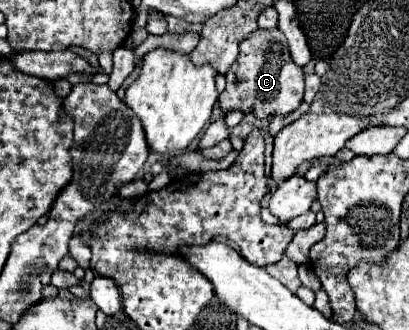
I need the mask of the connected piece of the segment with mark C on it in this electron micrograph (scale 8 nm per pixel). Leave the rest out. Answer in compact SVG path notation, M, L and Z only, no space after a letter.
M278 28L272 32L256 30L250 38L242 40L236 62L226 72L226 88L218 96L218 106L224 114L240 110L254 114L258 120L270 116L288 116L304 102L304 72L290 60L286 38Z

